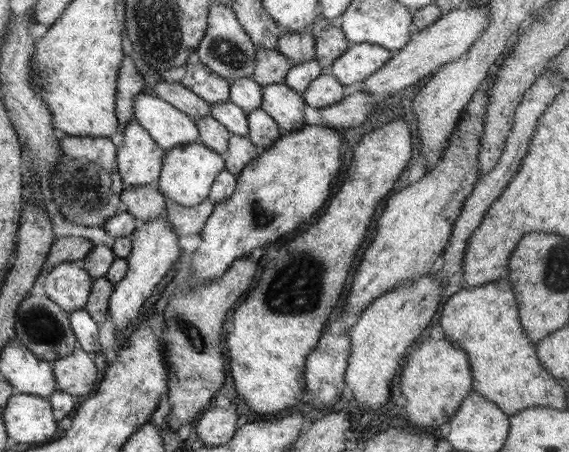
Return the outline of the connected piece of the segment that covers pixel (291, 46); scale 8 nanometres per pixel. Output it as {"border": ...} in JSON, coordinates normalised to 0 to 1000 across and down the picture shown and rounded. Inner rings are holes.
{"border":[[[545,62],[529,73],[499,71],[490,84],[487,113],[496,117],[515,144],[547,135],[554,128],[554,84]]]}

